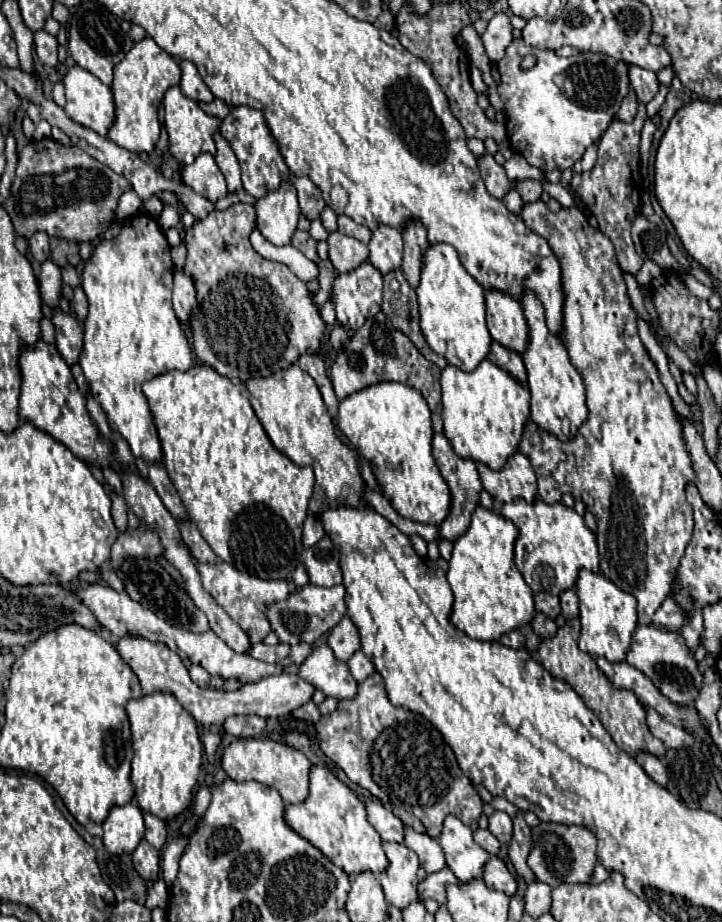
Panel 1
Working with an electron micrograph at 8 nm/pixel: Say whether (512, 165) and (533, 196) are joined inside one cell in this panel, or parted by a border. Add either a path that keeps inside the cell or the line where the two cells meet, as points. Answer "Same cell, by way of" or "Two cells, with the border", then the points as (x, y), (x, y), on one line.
Two cells, with the border (514, 186), (516, 185), (516, 182), (520, 182), (520, 180), (526, 180), (530, 178), (533, 178), (533, 180), (545, 181)

